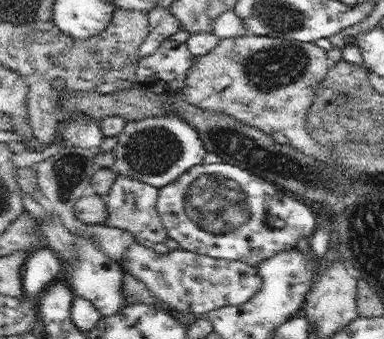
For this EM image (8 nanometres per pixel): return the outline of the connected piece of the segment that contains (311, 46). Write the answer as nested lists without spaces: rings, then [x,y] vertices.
[[[247,34],[220,39],[213,50],[193,59],[180,90],[186,102],[206,112],[226,114],[266,134],[283,132],[290,146],[302,154],[314,156],[322,164],[336,162],[330,149],[318,144],[305,128],[316,89],[332,65],[325,50],[315,43]]]

